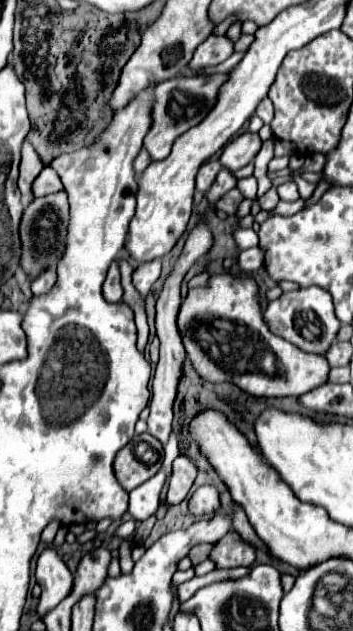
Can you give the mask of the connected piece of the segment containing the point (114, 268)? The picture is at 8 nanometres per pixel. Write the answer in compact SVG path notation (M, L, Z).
M115 260L109 268L107 280L103 284L103 296L107 302L119 302L123 296L123 286L121 286L121 274L119 274L119 260Z

